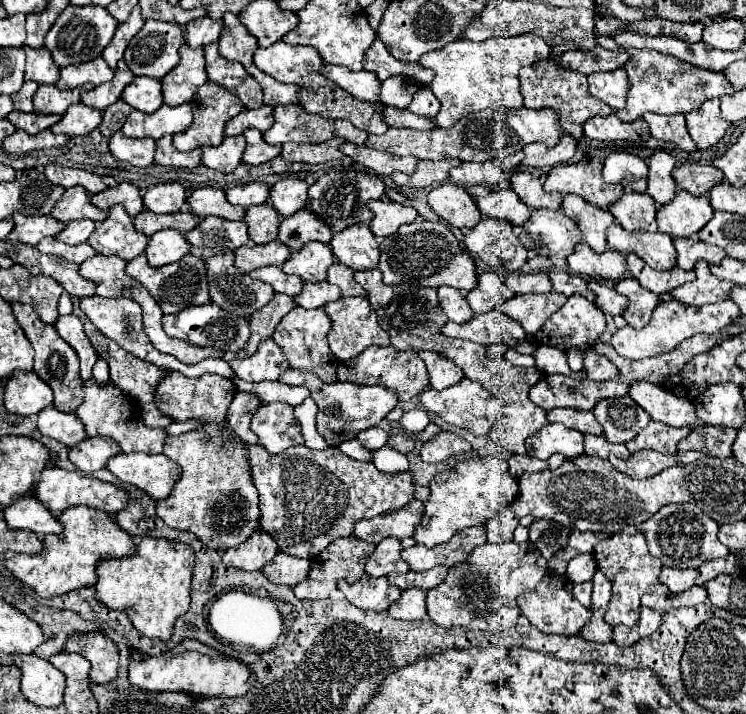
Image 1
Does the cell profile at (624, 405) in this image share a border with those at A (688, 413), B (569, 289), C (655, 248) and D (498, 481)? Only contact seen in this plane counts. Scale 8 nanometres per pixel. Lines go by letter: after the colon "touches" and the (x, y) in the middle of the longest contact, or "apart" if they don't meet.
A: touches (639, 405)
B: apart
C: apart
D: apart

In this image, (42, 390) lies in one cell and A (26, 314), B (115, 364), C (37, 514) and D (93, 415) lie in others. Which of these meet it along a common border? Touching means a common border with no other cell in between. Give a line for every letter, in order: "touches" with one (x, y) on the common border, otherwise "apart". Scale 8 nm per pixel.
A: touches (45, 383)
B: apart
C: apart
D: apart

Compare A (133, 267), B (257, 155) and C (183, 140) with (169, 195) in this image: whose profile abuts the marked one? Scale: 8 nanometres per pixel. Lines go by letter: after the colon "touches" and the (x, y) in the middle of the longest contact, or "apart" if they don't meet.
A: apart
B: apart
C: apart

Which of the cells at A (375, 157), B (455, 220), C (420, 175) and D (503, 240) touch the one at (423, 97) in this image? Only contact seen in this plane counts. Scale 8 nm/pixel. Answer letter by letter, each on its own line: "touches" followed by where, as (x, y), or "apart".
A: apart
B: apart
C: apart
D: apart

